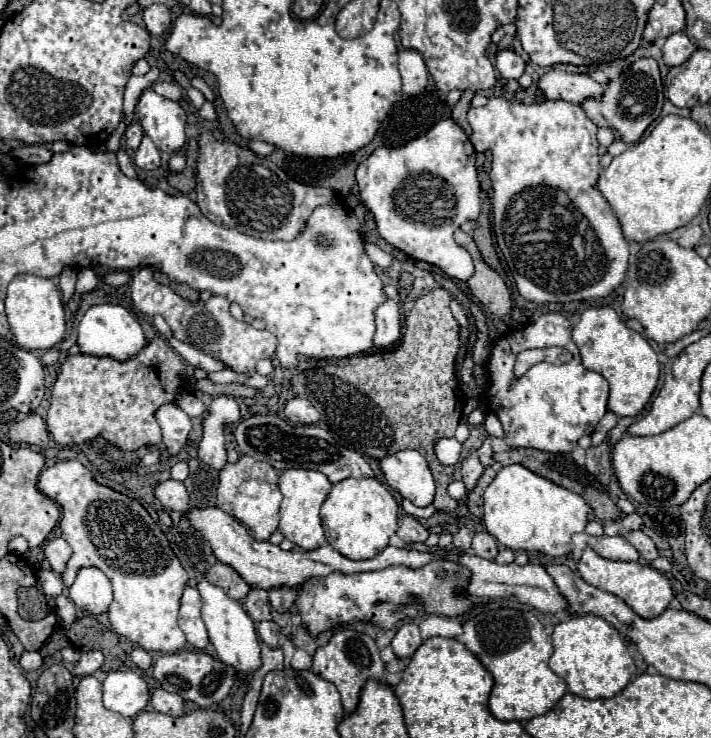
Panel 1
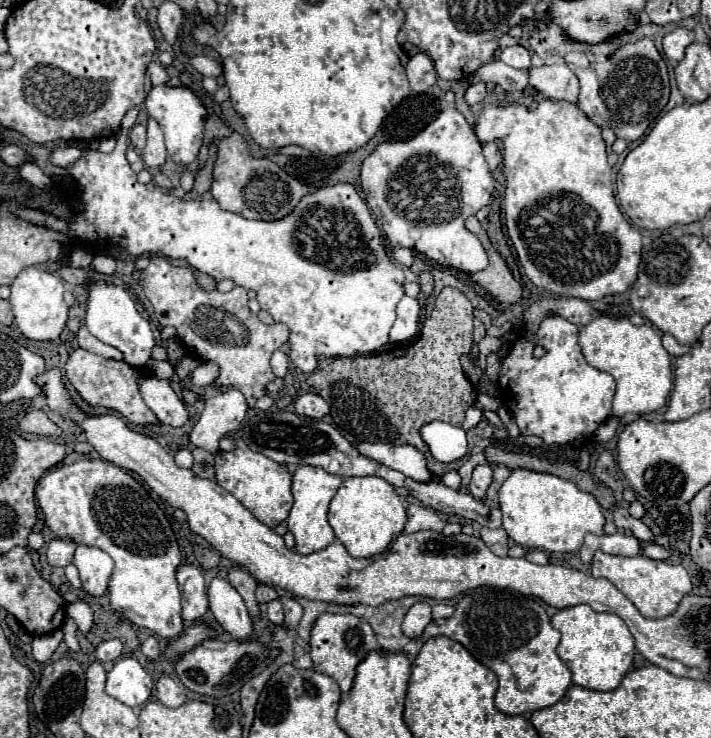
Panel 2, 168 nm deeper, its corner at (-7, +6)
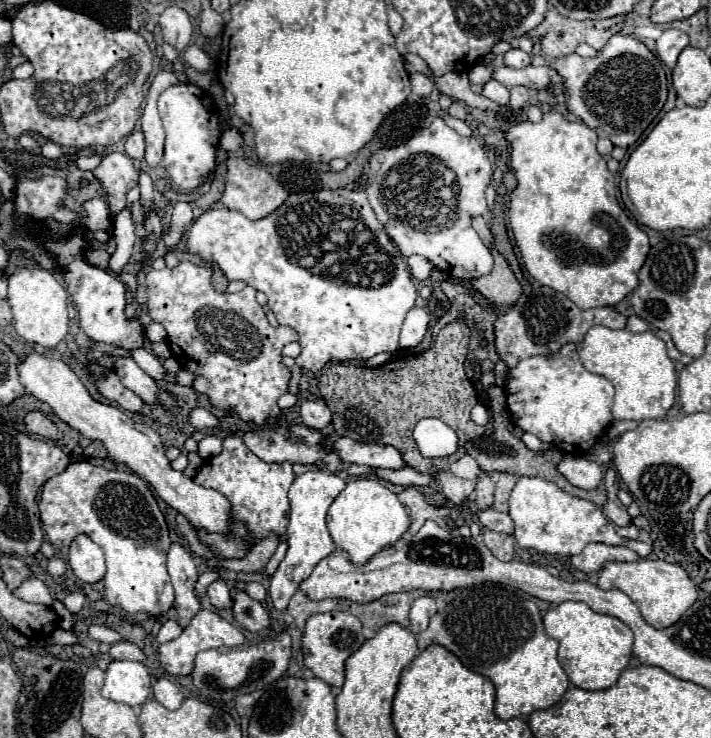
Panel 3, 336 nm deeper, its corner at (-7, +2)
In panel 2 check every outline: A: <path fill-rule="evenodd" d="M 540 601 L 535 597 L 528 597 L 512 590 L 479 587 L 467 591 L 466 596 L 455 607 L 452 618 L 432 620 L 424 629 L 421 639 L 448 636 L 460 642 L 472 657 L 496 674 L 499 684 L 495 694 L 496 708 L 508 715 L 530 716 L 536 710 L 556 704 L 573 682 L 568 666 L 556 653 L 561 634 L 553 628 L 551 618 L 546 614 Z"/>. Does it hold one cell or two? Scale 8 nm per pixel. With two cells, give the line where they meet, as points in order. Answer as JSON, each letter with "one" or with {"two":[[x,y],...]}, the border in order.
{"A":"one"}

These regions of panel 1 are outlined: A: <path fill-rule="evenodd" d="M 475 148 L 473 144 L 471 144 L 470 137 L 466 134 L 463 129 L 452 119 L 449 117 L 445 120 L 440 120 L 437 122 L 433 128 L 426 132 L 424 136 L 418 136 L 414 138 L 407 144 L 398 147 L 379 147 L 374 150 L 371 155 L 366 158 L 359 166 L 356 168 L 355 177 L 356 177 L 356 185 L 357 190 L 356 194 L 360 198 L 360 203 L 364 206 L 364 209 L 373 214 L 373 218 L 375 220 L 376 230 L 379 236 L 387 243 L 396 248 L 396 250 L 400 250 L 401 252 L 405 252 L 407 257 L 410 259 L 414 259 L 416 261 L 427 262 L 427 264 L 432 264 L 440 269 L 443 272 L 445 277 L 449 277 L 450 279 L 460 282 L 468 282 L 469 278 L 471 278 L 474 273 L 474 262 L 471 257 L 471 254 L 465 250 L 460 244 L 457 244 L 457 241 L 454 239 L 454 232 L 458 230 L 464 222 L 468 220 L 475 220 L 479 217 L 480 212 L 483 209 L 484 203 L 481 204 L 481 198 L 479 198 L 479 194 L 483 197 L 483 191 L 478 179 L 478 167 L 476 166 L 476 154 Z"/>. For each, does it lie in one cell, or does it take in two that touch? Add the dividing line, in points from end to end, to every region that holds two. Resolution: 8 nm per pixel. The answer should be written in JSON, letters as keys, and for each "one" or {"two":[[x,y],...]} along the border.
{"A":"one"}

